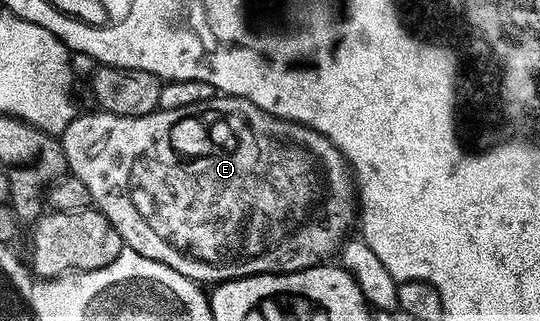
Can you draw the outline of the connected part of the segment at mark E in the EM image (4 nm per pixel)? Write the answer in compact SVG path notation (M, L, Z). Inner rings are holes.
M219 99L202 101L200 104L188 105L182 109L157 110L146 114L142 118L126 118L118 114L110 114L99 110L91 110L85 114L77 115L76 119L70 122L70 126L62 134L64 146L64 157L68 159L68 167L71 175L82 178L86 190L92 192L92 203L118 230L125 248L134 250L142 254L142 258L154 258L154 262L162 262L169 273L182 274L195 282L223 282L225 280L238 280L241 276L262 276L265 274L279 274L282 272L300 272L303 268L315 268L325 258L332 258L337 255L338 249L345 240L349 239L351 230L358 220L358 200L356 186L348 163L341 152L334 147L333 143L327 140L321 132L314 131L313 128L306 127L304 124L296 124L289 120L278 119L271 116L268 112L263 112L260 108L252 108L247 116L240 108L231 108L228 104L219 104ZM138 160L154 160L160 164L160 168L180 168L182 162L198 162L198 166L192 166L192 170L200 170L200 200L192 192L192 202L190 194L186 196L186 240L160 240L155 236L150 226L145 226L134 220L130 211L131 205L128 204L132 192L130 192L130 178L128 178L128 168L136 164Z

